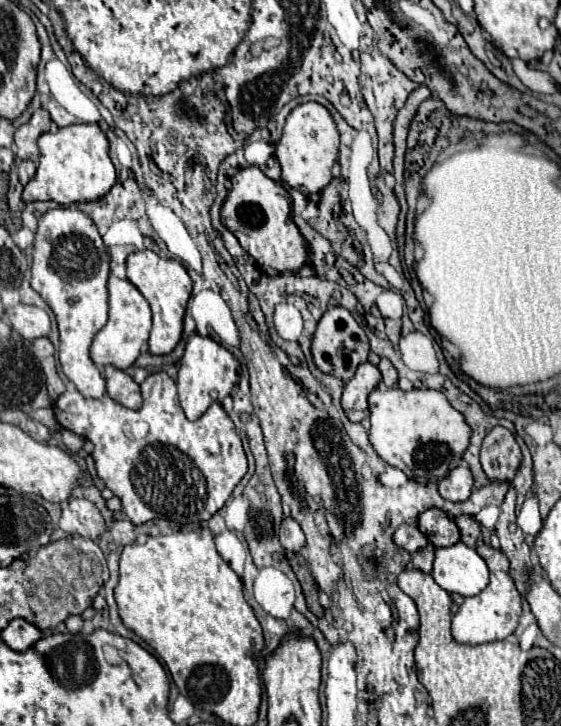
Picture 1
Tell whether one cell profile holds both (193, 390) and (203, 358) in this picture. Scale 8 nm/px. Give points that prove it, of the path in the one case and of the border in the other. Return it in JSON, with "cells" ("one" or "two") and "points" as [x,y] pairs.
{"cells":"one","points":[[208,372]]}

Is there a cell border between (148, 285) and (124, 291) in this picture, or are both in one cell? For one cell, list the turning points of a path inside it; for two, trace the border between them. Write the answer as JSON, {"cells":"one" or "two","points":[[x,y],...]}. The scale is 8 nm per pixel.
{"cells":"two","points":[[126,280],[137,287],[139,293],[149,303],[152,311],[152,329],[146,347]]}

